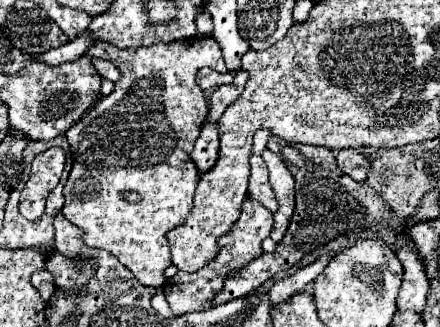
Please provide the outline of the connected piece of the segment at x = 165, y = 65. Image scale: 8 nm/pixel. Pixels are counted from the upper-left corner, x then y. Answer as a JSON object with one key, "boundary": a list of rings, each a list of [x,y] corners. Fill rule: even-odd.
{"boundary":[[[212,37],[154,43],[140,49],[118,49],[112,43],[96,41],[86,51],[86,55],[112,61],[124,75],[124,87],[114,87],[108,97],[102,97],[90,113],[86,113],[74,127],[64,133],[70,143],[74,165],[64,185],[66,203],[62,207],[62,213],[68,221],[76,223],[76,227],[82,229],[84,243],[88,247],[110,251],[124,267],[134,273],[134,277],[142,285],[162,287],[166,281],[164,271],[172,265],[166,233],[184,223],[184,219],[192,211],[192,199],[198,183],[198,169],[190,159],[190,153],[206,119],[208,105],[204,91],[194,83],[194,77],[202,67],[218,69],[220,73],[236,71],[228,71],[222,59],[222,51]],[[124,191],[136,191],[140,195],[140,201],[128,203],[122,195]]]}

